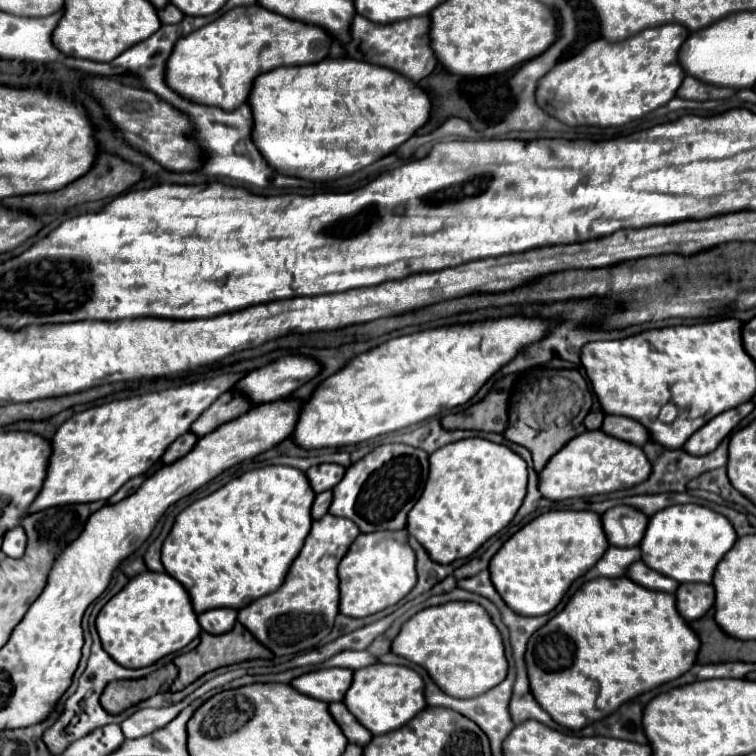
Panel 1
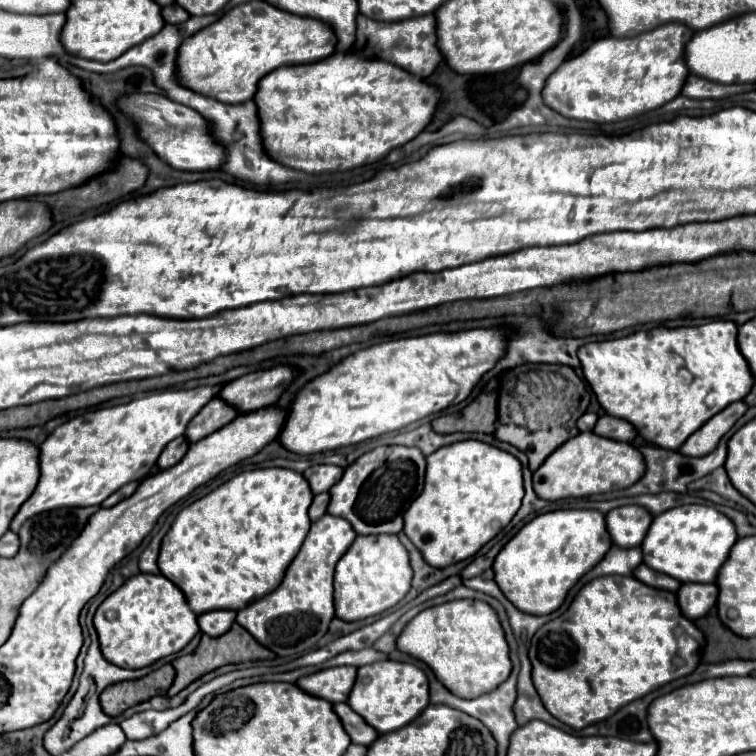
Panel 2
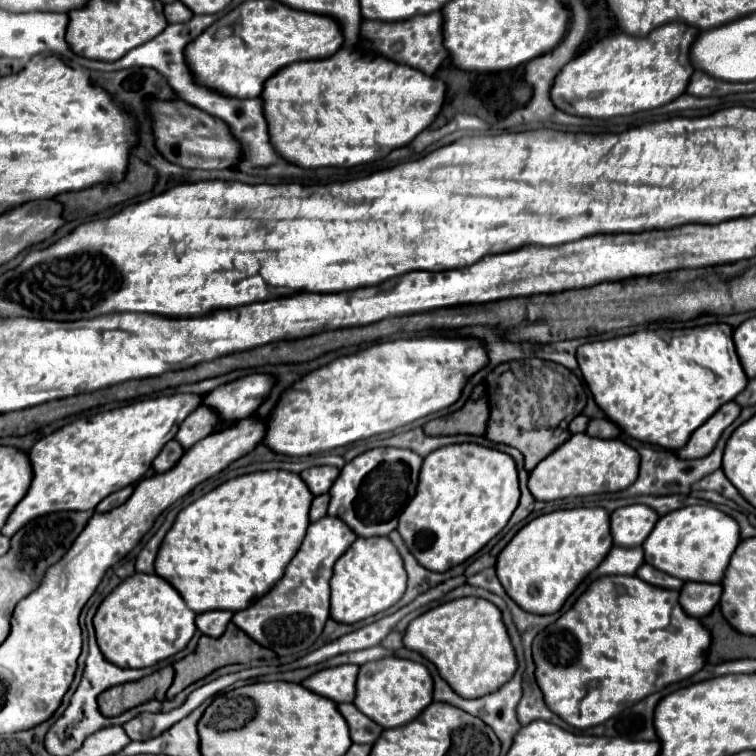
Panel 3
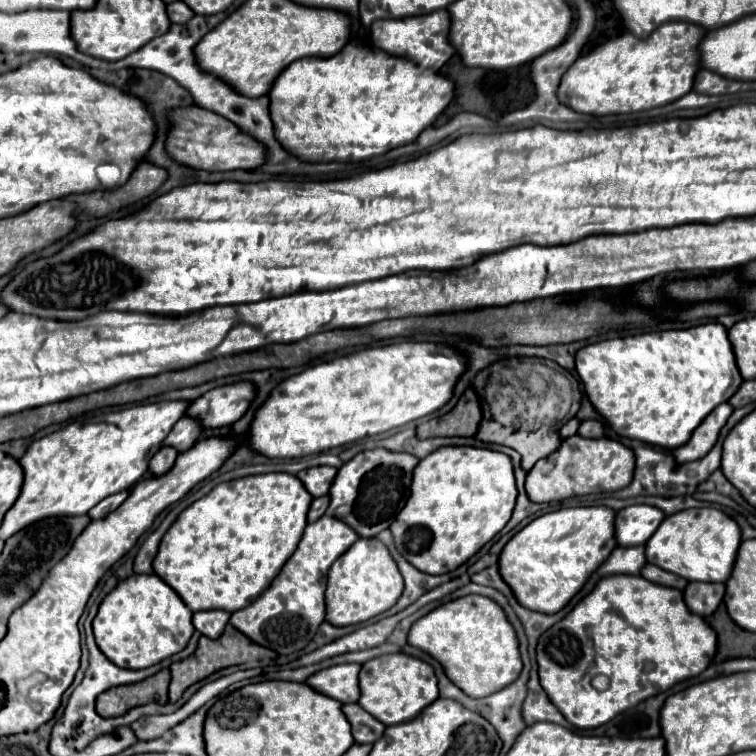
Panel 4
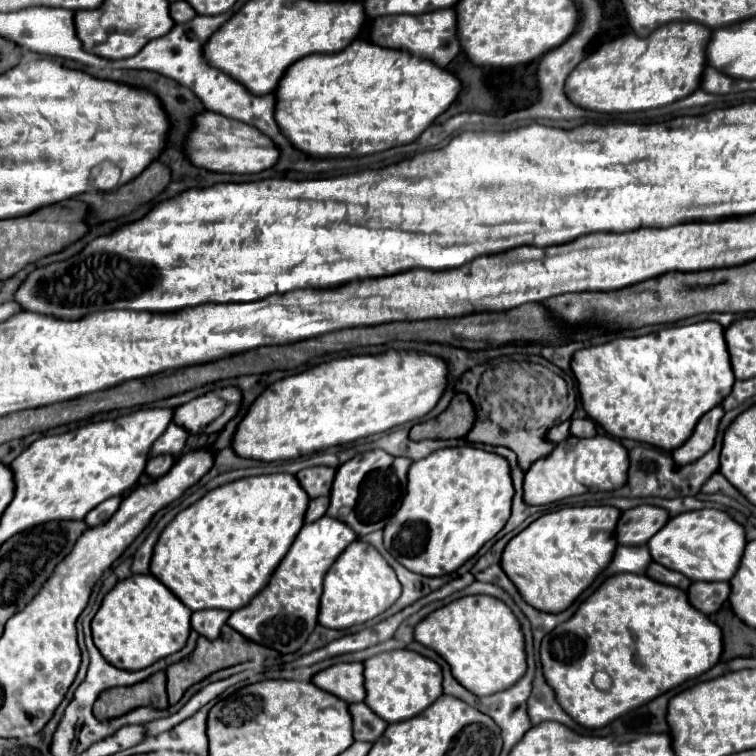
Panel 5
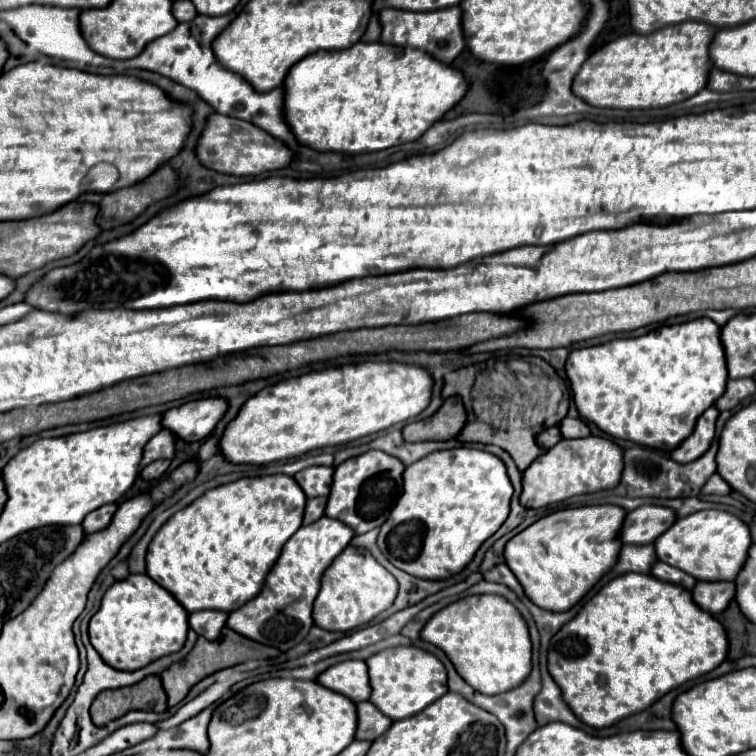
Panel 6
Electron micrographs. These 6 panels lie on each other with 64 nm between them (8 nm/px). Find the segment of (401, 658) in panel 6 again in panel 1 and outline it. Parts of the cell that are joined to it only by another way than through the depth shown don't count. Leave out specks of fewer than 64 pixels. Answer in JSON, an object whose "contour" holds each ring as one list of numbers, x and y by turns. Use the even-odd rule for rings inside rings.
{"contour":[[372,664,366,668,360,668,354,672,354,682,348,688,344,696,346,708,358,718,362,726,366,726,370,732,386,734,392,732,406,722,410,722,420,710,426,708,424,700,424,680,422,676,408,668,408,666,396,666,396,664]]}

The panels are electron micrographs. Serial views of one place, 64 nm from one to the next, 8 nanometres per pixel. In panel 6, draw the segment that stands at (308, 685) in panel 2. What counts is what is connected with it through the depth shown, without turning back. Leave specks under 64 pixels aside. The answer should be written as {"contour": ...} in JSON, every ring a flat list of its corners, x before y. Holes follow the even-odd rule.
{"contour":[[344,660,340,664,334,664,318,676,318,682,348,696,354,702,368,700,372,694,364,660]]}

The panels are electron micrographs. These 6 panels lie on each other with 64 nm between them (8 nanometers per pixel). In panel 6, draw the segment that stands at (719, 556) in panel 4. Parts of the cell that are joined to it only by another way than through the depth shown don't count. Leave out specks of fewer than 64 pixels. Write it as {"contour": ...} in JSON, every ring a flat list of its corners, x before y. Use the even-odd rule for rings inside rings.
{"contour":[[702,510,678,518,676,524,654,544,658,560,688,572,696,580,736,580,748,558,752,538,748,526,738,516,722,510]]}

